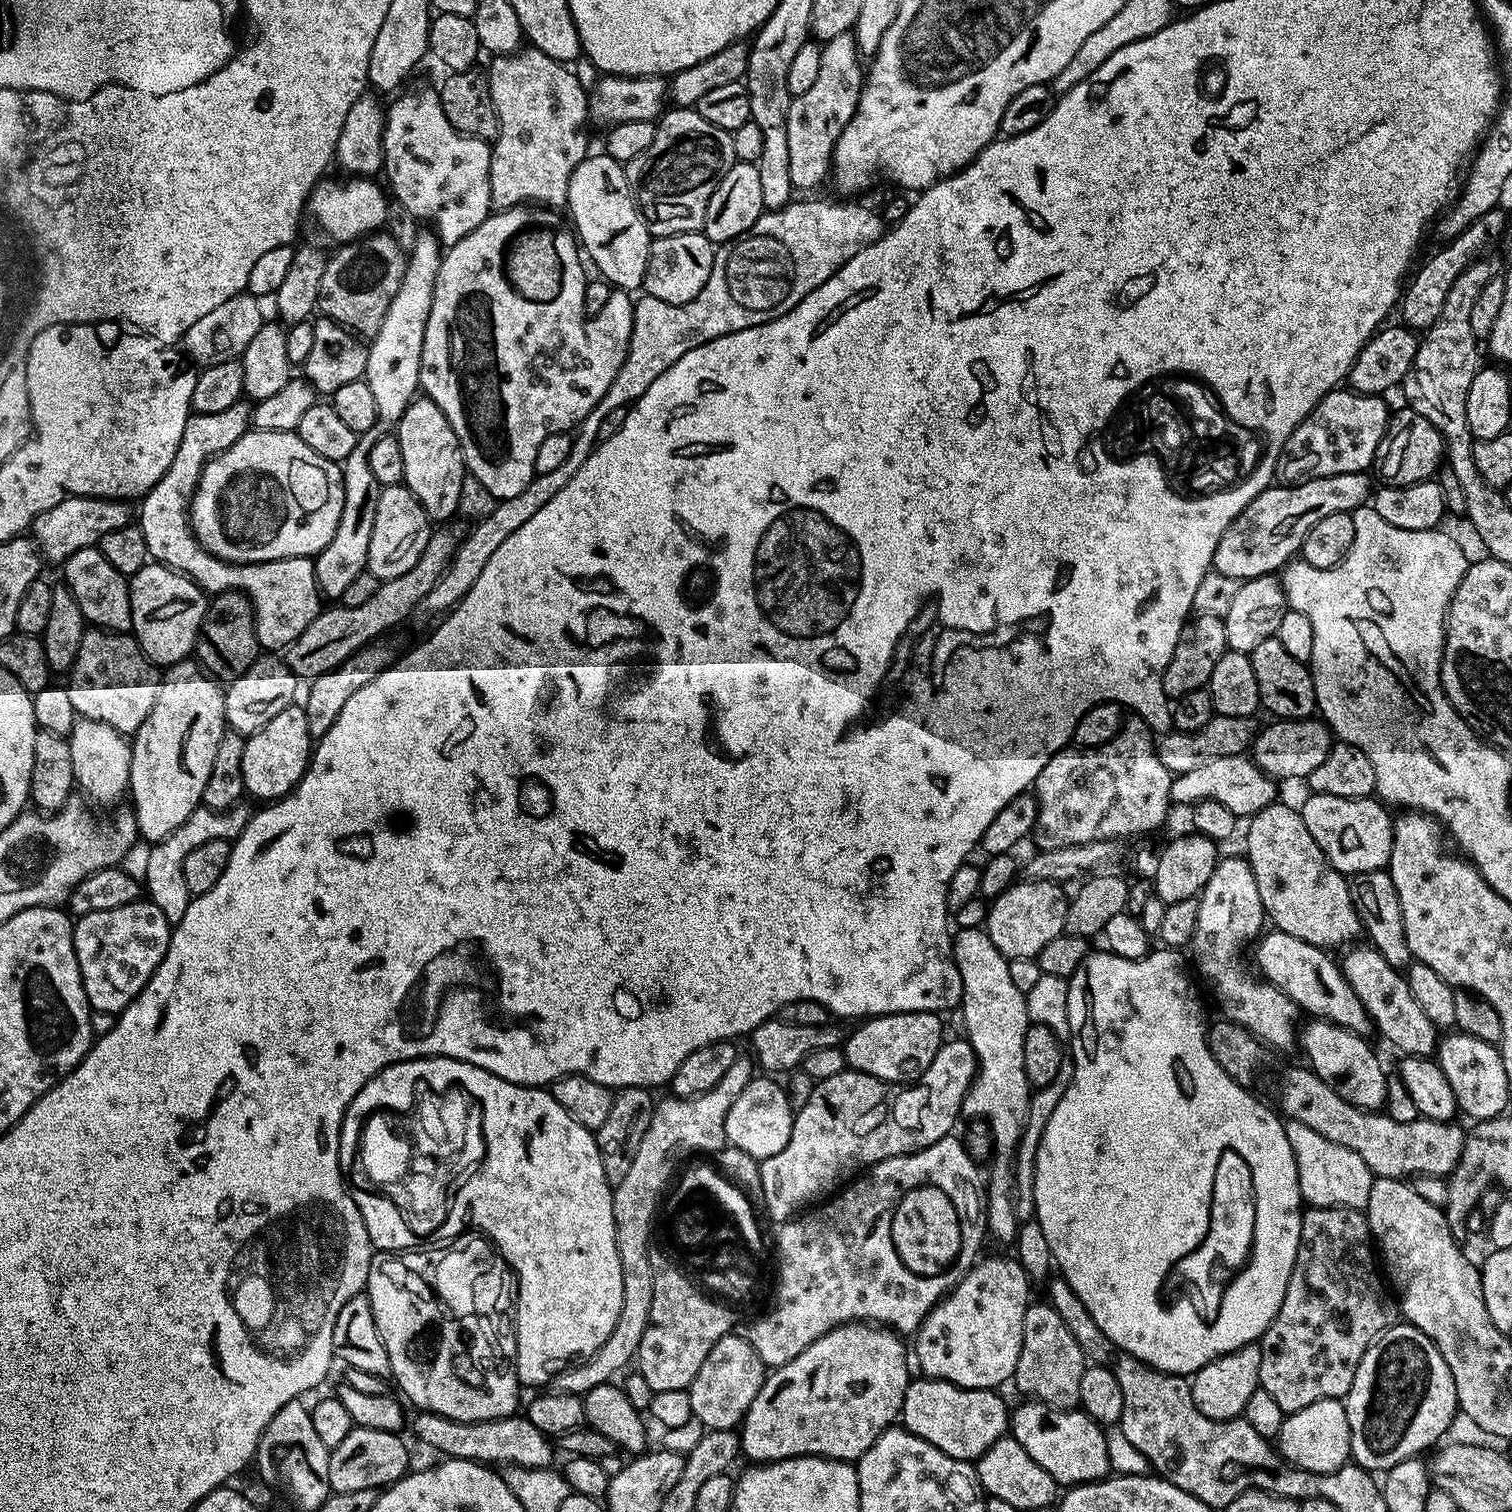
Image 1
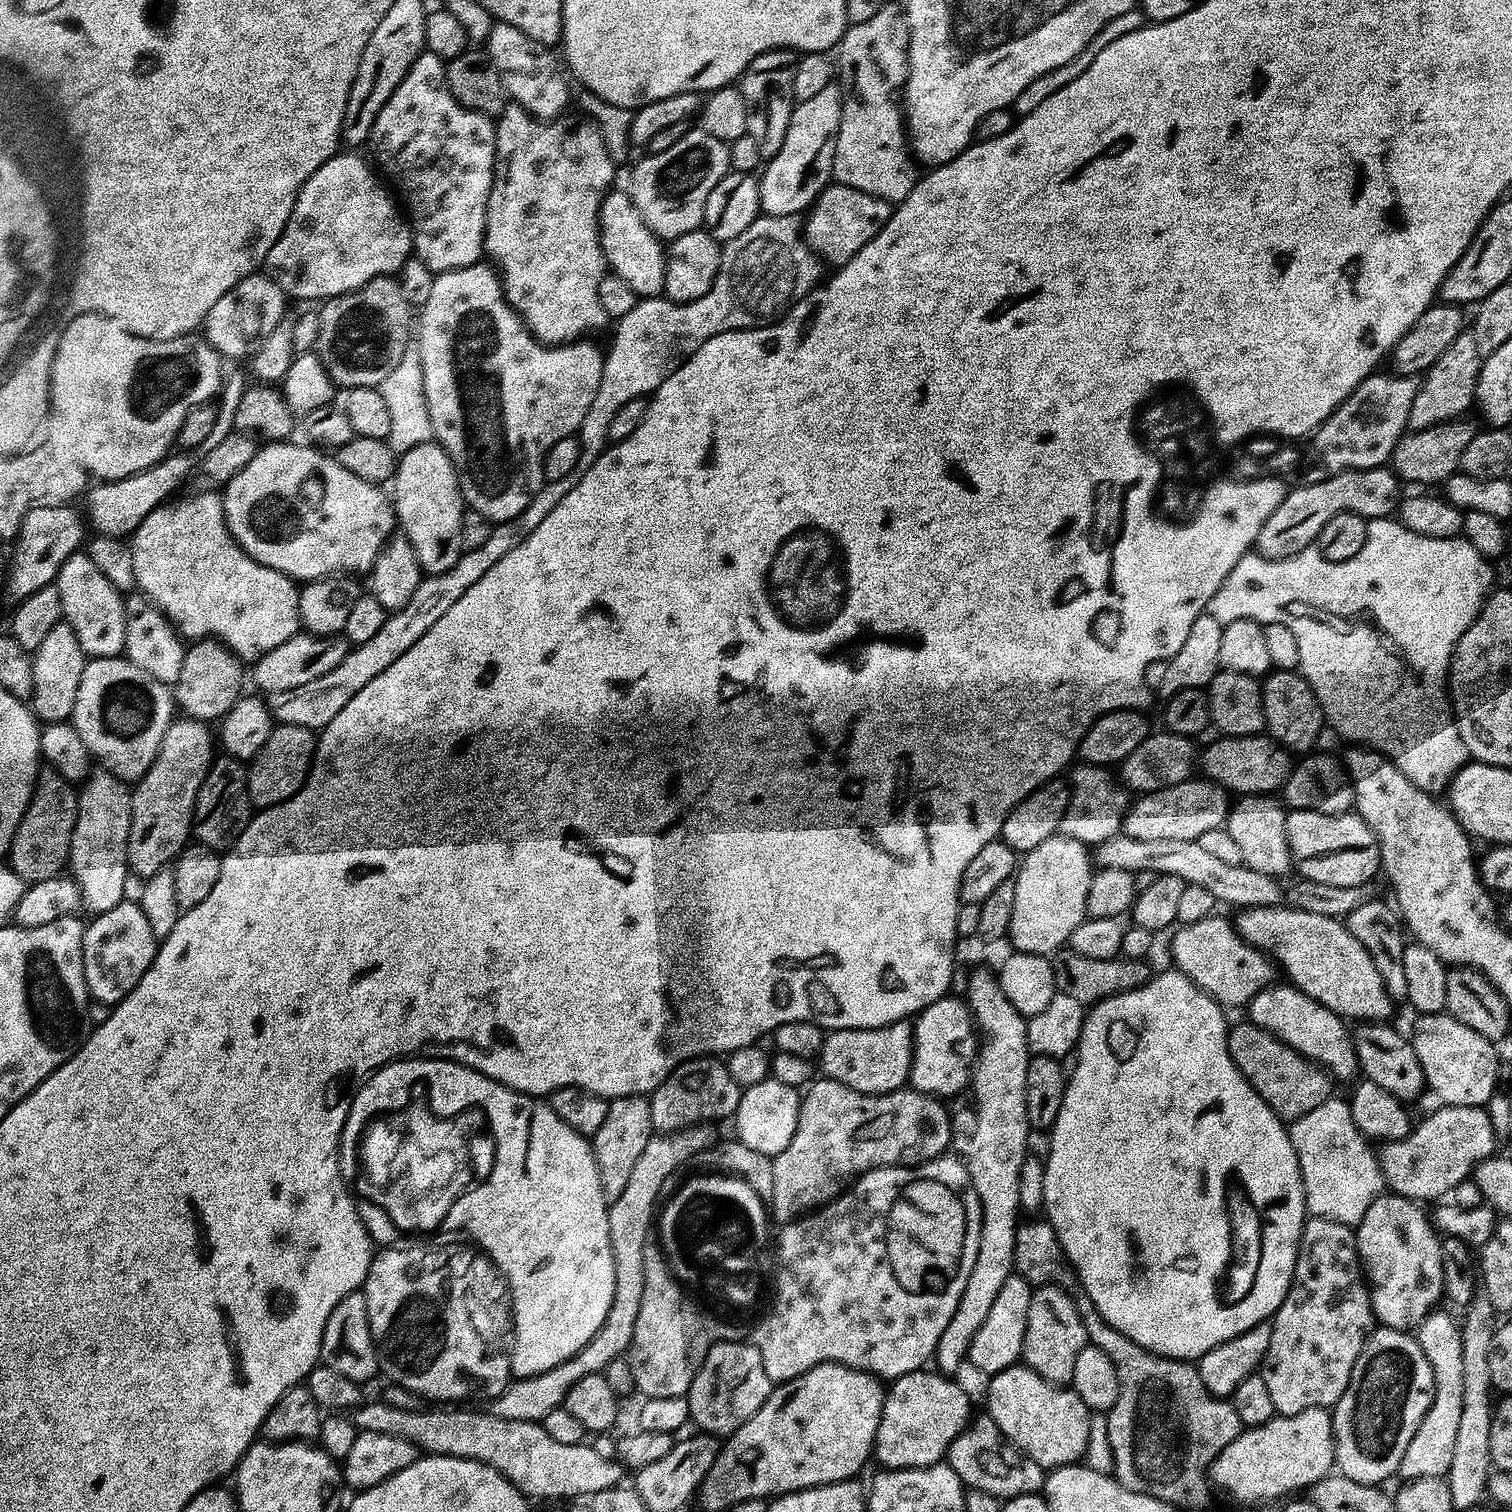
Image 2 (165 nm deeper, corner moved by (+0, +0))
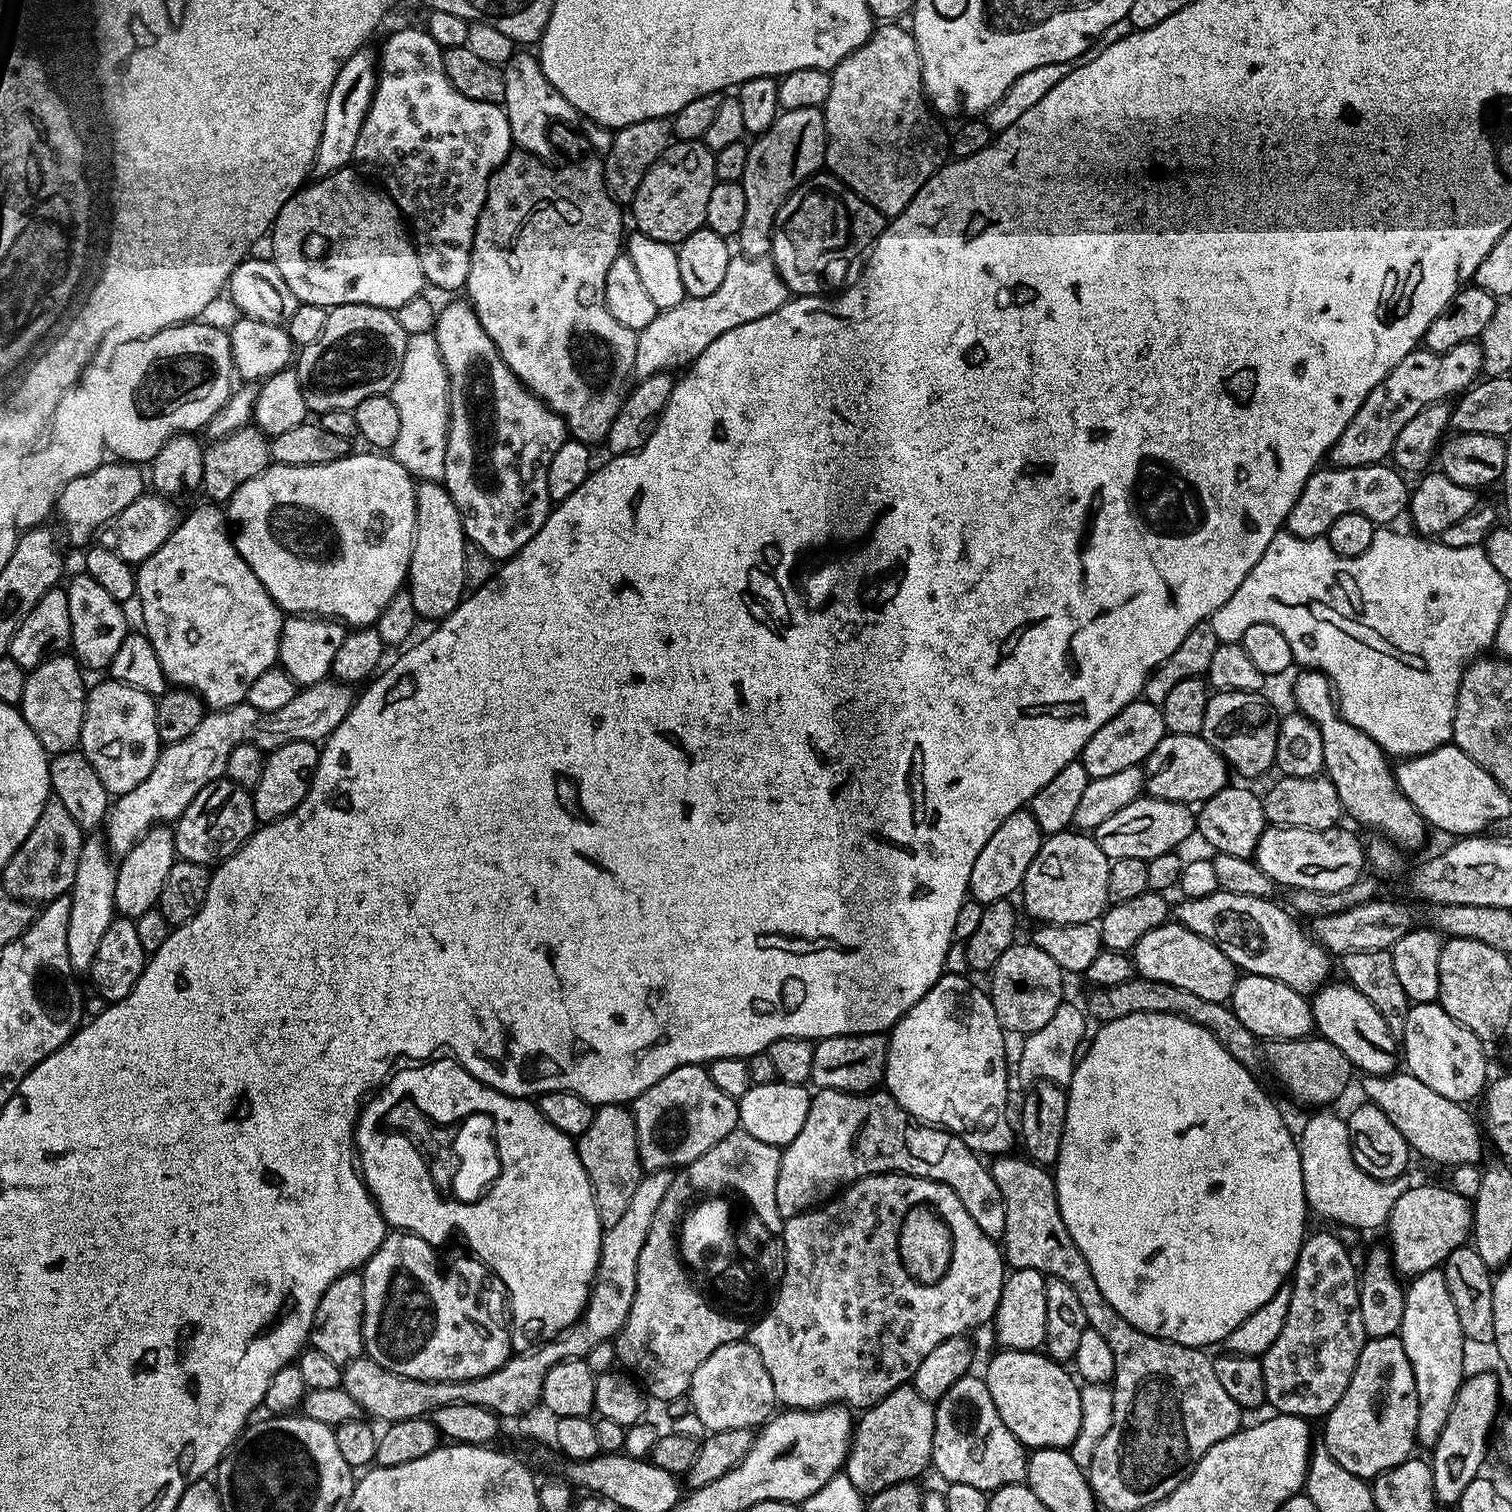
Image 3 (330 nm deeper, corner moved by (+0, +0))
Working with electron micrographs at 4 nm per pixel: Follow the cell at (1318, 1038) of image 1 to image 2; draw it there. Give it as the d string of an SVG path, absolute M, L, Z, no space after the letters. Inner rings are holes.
M1273 982L1262 989L1246 1005L1247 1019L1289 1044L1295 1052L1301 1052L1306 1059L1315 1060L1337 1081L1352 1079L1355 1081L1360 1072L1360 1063L1349 1025L1341 1016L1334 1014L1302 990L1292 987L1291 983L1283 983Z

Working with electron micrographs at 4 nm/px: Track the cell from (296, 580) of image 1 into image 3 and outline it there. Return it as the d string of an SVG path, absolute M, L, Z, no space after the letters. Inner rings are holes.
M212 502L203 503L198 505L189 516L187 513L174 530L174 534L170 534L170 538L166 538L166 542L162 542L162 546L158 546L158 550L154 550L154 554L150 554L150 558L146 558L136 568L135 599L140 600L140 616L144 619L142 631L147 636L150 646L154 646L154 654L158 656L158 666L162 666L162 674L166 674L169 685L189 689L195 692L209 709L219 710L245 703L250 686L254 686L254 681L277 663L280 655L280 631L286 616L272 601L262 582L258 582L254 570L250 570L250 566L246 566L244 559L238 554L233 537L230 535L225 509Z

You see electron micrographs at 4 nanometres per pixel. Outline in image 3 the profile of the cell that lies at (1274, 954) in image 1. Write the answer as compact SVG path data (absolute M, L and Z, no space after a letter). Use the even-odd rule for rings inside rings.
M1169 922L1150 930L1146 938L1136 943L1134 949L1134 968L1143 979L1154 982L1170 982L1170 986L1182 986L1182 990L1191 990L1206 998L1206 1002L1228 1004L1238 979L1236 965L1206 938L1194 934L1186 926Z

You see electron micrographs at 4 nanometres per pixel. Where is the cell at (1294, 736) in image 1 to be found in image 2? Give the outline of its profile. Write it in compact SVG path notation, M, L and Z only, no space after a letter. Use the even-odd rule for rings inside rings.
M1257 734L1255 736L1225 736L1221 735L1219 737L1220 740L1216 740L1213 742L1212 745L1209 746L1208 749L1201 751L1198 756L1198 764L1199 767L1202 769L1204 767L1203 775L1207 777L1207 779L1217 783L1220 785L1221 788L1227 790L1229 793L1232 794L1276 794L1283 789L1284 783L1286 782L1286 778L1292 772L1292 766L1294 763L1294 756L1293 753L1289 752L1284 745L1279 744L1277 740L1273 740L1271 736L1267 734Z

